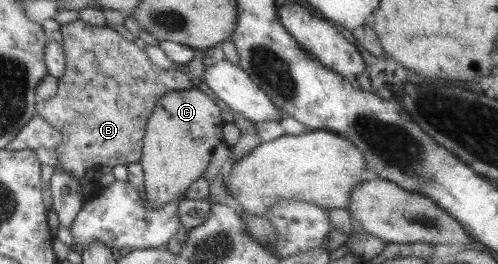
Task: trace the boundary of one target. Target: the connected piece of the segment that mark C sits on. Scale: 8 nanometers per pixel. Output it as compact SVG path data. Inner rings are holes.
M198 88L168 90L156 100L144 130L142 153L137 161L143 171L148 208L155 210L178 198L195 179L202 176L214 147L223 142L225 121L221 119L220 111L216 102Z

